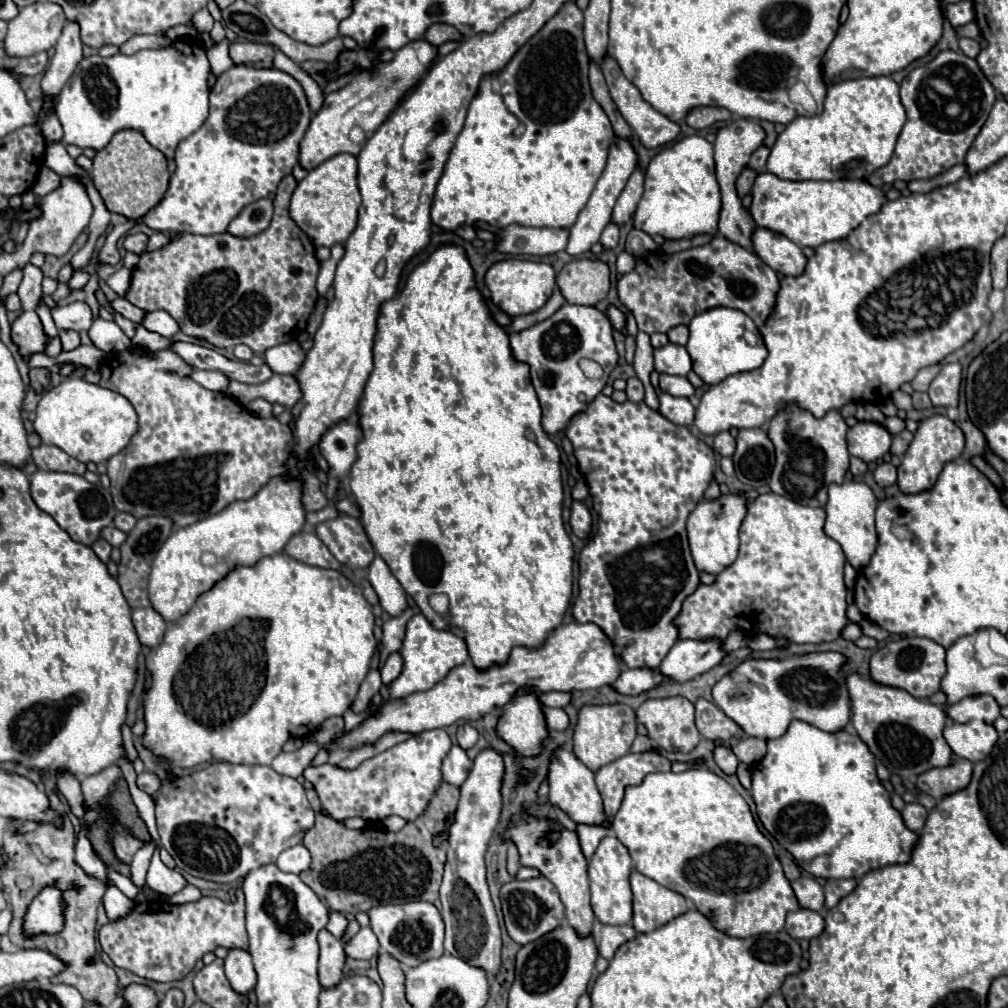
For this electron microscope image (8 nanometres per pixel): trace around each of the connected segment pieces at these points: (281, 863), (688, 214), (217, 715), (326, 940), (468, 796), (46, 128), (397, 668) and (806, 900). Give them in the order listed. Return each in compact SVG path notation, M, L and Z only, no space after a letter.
M296 844L296 846L284 850L284 852L278 856L276 866L278 866L282 872L300 874L300 872L304 872L304 870L310 866L310 852L308 852L302 844Z
M686 136L674 142L672 146L664 148L662 152L658 152L646 168L646 186L644 186L644 196L634 214L634 228L644 230L650 236L660 234L666 240L692 238L698 234L716 234L718 232L718 212L722 204L720 204L720 188L714 176L714 156L712 154L714 154L714 146L702 136Z
M288 554L266 556L256 566L236 568L224 580L220 580L212 590L204 592L188 614L180 616L176 622L168 622L164 642L150 650L146 658L146 670L150 672L150 690L144 696L146 734L142 738L142 744L150 748L156 756L164 756L180 768L194 768L198 764L212 760L230 762L230 764L270 764L282 752L282 746L288 738L306 738L326 718L342 716L352 706L358 686L368 674L370 660L376 650L376 638L372 630L374 630L374 614L370 610L370 604L362 596L362 588L356 586L338 570L314 568L310 564L302 564L290 558Z
M324 928L318 932L318 944L320 944L320 962L318 962L318 976L322 988L332 988L342 978L342 966L346 962L344 944L340 940L334 940L330 932Z
M486 748L476 756L468 780L460 786L458 808L448 828L448 858L444 866L444 880L440 886L440 912L446 926L444 950L452 956L466 960L466 964L474 968L482 968L488 976L494 976L500 970L502 936L486 884L484 854L488 848L488 840L492 838L500 820L502 774L504 762L496 750Z
M54 112L40 124L40 128L42 128L42 134L48 140L48 144L62 142L62 126L60 126L60 122L58 122L58 118L56 118Z
M394 652L394 654L390 654L388 658L386 658L386 662L384 662L384 666L382 666L382 682L384 684L390 684L392 680L396 680L398 676L400 676L400 672L402 672L402 656L400 656L400 652Z
M802 876L792 882L794 894L802 908L820 912L824 908L824 890L812 876Z

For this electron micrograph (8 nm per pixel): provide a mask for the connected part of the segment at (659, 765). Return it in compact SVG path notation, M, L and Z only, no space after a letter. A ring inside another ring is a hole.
M640 752L626 754L596 772L596 786L604 800L604 810L608 816L614 816L622 804L624 788L632 784L640 784L650 772L668 772L670 760L662 754Z

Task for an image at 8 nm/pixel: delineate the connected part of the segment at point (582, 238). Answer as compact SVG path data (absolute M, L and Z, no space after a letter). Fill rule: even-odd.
M614 138L612 144L610 144L610 154L608 154L608 164L602 172L602 176L598 178L598 184L586 204L586 208L578 214L578 220L576 224L570 228L570 238L568 238L568 246L566 246L566 252L572 254L572 256L580 256L582 252L590 250L592 244L596 244L600 240L600 234L602 230L610 224L610 216L612 216L612 208L620 196L620 192L624 190L630 174L636 170L636 164L638 164L638 156L632 148L632 144L628 140L622 140L622 138Z

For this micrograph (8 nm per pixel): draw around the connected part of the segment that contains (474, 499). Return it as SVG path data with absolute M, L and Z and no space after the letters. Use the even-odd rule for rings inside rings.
M440 246L434 254L430 254L430 258L424 264L414 268L414 272L408 276L404 290L396 298L382 304L374 344L374 370L366 382L358 414L364 438L358 444L358 460L350 470L348 486L360 506L360 520L374 550L390 566L392 574L402 584L406 594L410 594L412 600L418 604L426 620L434 628L450 630L456 636L460 636L466 642L470 660L478 670L488 670L490 666L506 664L510 650L514 646L524 646L532 650L540 648L548 634L562 624L562 618L568 610L572 596L574 548L562 522L564 494L560 480L560 452L540 426L542 410L534 386L530 382L528 366L512 358L508 334L490 318L488 306L484 304L482 294L476 290L470 262L460 246ZM434 592L444 592L450 598L452 618L448 622L440 614L436 614L428 604L428 596Z

